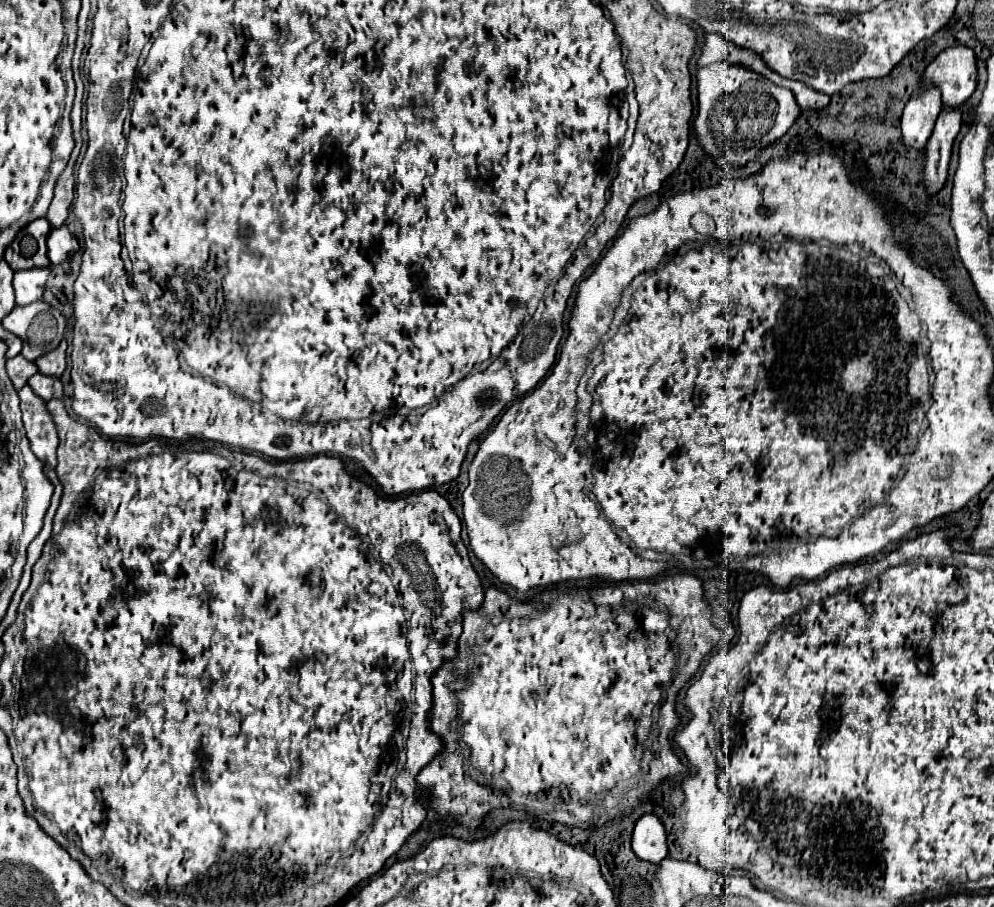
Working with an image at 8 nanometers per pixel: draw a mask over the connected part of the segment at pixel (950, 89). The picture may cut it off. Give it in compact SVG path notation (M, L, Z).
M952 46L942 50L926 68L924 80L942 90L944 106L960 106L976 88L978 66L970 46Z

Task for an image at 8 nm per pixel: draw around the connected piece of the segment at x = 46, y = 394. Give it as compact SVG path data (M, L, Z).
M40 372L38 374L34 374L30 380L28 380L28 384L32 386L32 390L40 396L40 398L44 398L46 402L48 400L52 400L52 398L62 398L62 380L60 378L56 378L56 376L42 376Z

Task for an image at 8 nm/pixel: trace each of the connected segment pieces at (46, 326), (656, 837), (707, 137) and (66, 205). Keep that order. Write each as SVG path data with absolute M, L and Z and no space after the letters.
M36 300L28 306L16 306L2 326L24 340L22 354L28 360L36 360L44 352L50 352L64 338L64 316L44 300Z
M644 814L636 826L632 836L632 848L634 852L652 864L662 862L668 856L666 846L666 830L662 820L656 814Z
M716 62L716 64L700 68L696 78L698 78L698 116L694 120L694 128L698 132L698 138L700 138L700 144L704 146L704 150L722 168L744 166L748 160L754 160L758 156L760 148L782 138L800 114L796 98L790 90L778 88L772 80L768 80L766 76L762 76L750 68L744 68L742 64Z
M60 180L56 182L56 190L54 190L54 200L48 208L48 222L52 224L52 228L60 228L66 218L68 218L68 210L72 206L74 200L74 180Z

